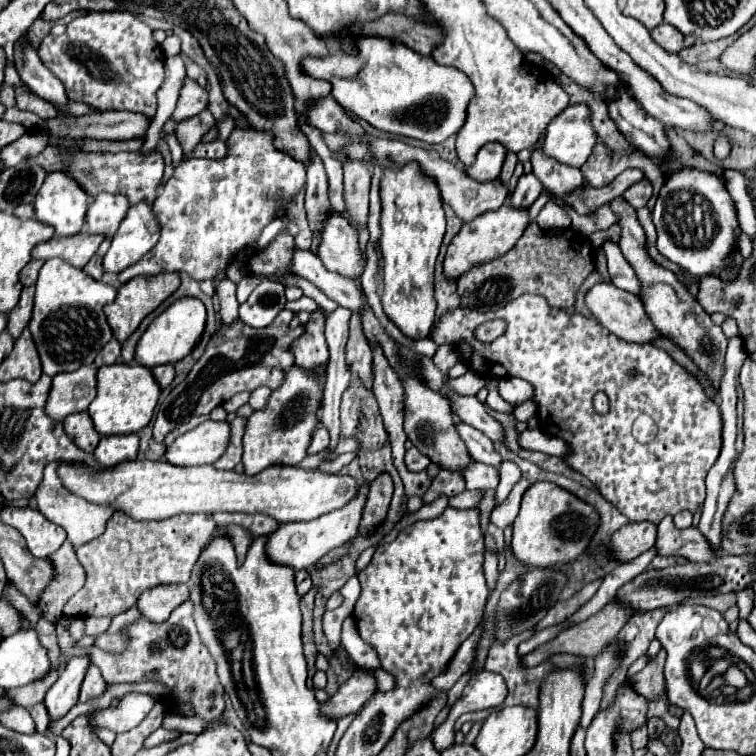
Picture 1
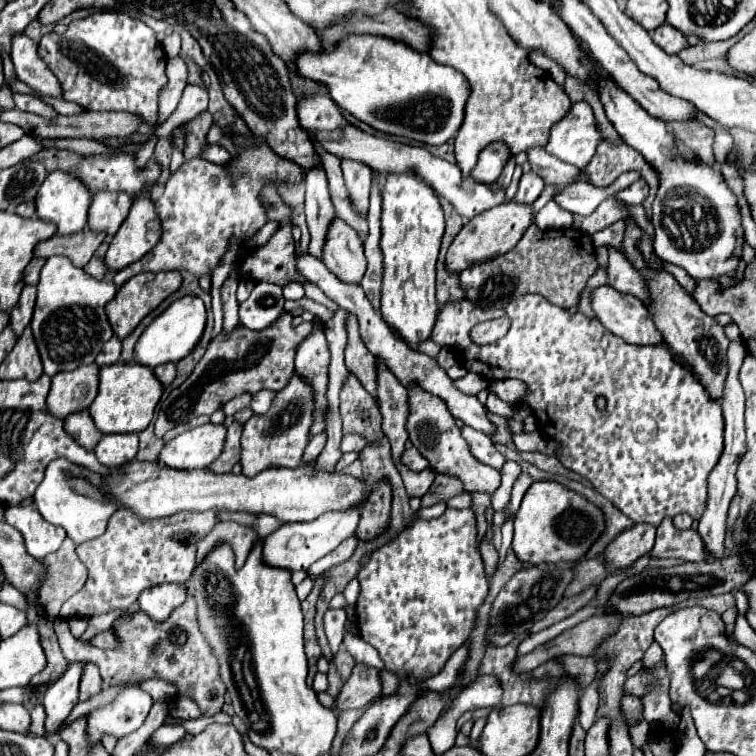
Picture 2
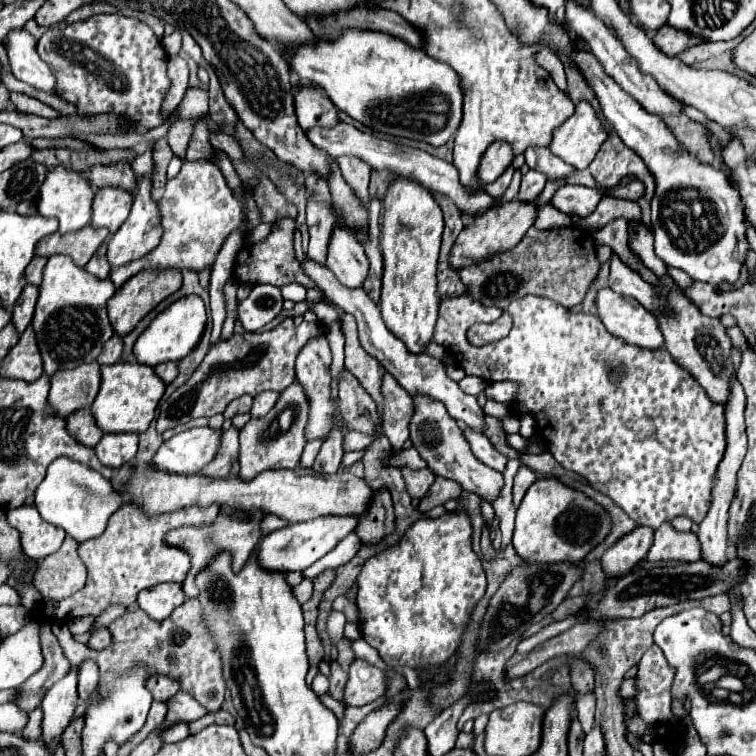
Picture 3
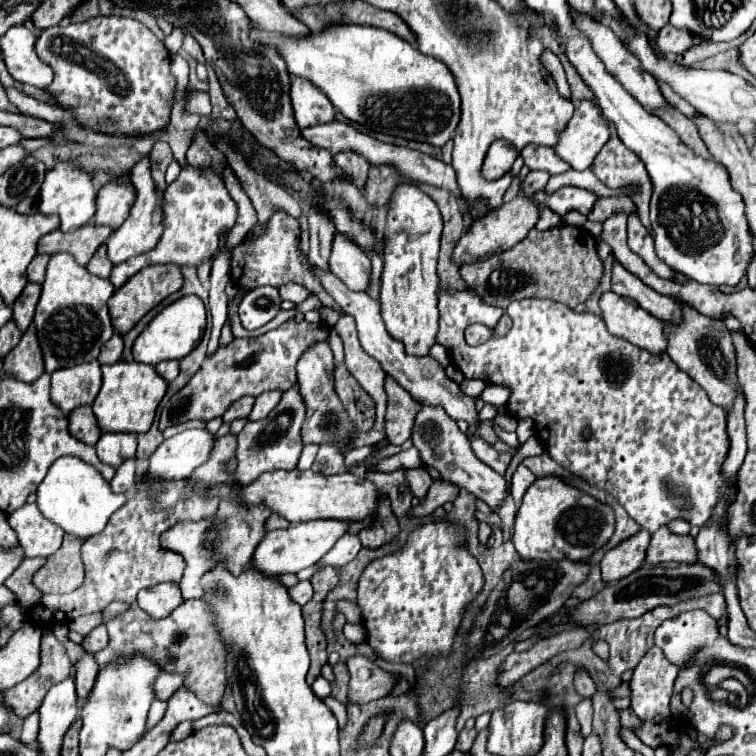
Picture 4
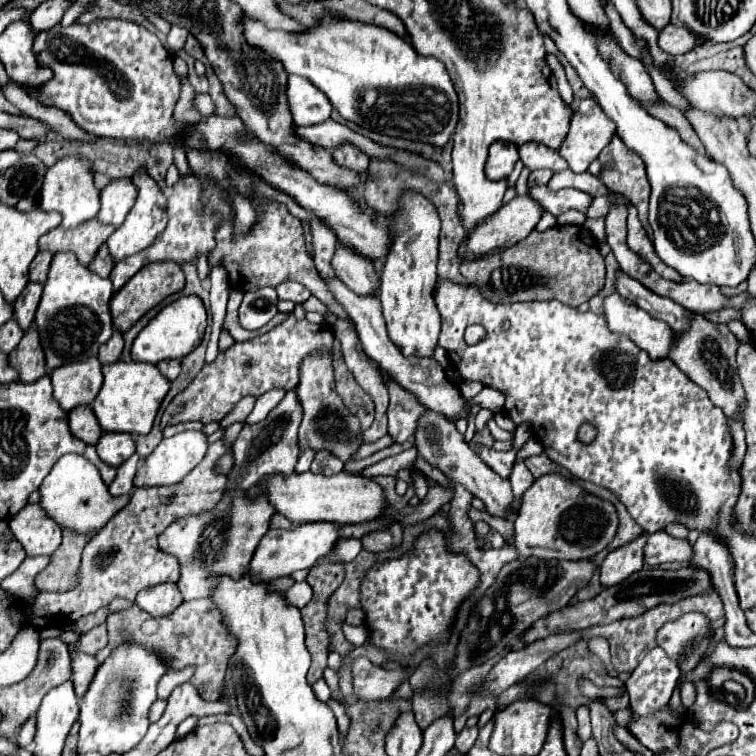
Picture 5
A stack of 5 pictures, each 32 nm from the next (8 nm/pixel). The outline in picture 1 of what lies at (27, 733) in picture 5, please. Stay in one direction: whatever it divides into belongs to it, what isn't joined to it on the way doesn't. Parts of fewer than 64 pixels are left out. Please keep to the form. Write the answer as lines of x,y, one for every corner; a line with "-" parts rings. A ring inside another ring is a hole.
40,702
40,704
32,706
30,714
32,714
34,722
36,722
36,728
38,728
38,732
42,732
42,734
44,734
44,732
48,730
48,722
50,722
50,718
48,718
48,712
46,712
46,706

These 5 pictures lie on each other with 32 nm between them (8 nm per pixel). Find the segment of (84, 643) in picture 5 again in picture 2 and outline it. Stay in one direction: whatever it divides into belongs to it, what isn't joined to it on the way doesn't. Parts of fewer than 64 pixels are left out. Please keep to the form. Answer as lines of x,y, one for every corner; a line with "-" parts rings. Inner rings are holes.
106,630
106,632
100,632
98,636
94,636
92,644
98,646
98,648
102,648
102,650
112,650
112,648
120,646
120,640
118,640
118,636
114,632

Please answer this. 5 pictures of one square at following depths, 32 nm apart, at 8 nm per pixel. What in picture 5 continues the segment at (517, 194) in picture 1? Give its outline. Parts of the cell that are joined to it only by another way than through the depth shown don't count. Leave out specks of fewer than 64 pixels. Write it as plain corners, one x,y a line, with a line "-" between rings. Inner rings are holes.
534,170
534,172
530,172
528,188
532,188
532,186
546,186
548,180
550,180
550,176
552,176
550,170

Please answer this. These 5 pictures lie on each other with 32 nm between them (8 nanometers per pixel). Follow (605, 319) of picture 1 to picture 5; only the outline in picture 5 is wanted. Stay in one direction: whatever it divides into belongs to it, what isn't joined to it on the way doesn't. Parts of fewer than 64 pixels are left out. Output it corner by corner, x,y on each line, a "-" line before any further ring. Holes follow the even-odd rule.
614,292
604,298
604,316
614,334
628,336
652,358
658,360
668,356
674,332
668,324
652,318
646,310
640,310
636,304
620,298
620,294

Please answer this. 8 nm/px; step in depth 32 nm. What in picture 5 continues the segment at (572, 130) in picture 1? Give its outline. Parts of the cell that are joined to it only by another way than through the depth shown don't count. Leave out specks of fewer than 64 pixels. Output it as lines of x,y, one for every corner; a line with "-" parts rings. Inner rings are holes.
586,98
574,112
570,130
558,152
574,172
584,172
610,142
614,130
614,122
606,118
600,104
594,98

